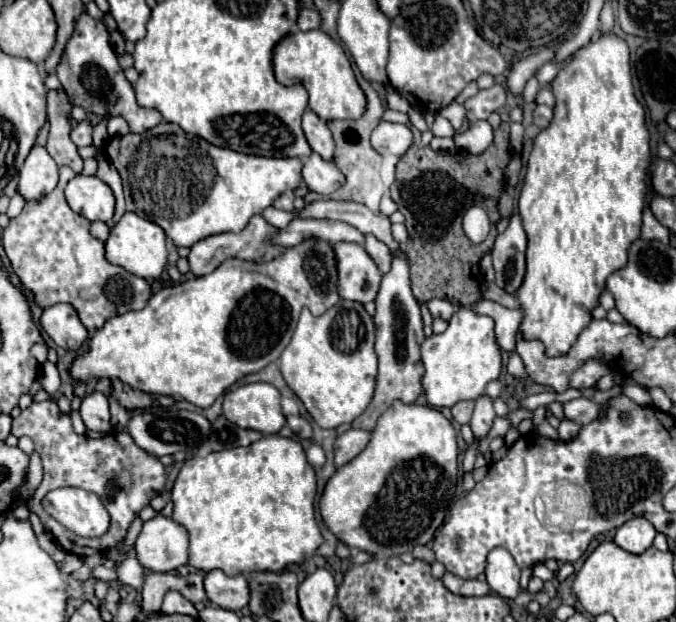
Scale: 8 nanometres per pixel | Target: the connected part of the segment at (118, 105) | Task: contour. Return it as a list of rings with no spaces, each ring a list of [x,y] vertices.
[[[83,13],[75,21],[73,35],[67,41],[61,61],[57,65],[57,77],[73,105],[79,105],[85,111],[95,113],[99,117],[123,115],[133,133],[143,133],[161,123],[161,113],[157,113],[155,109],[145,109],[145,107],[137,105],[133,87],[125,79],[125,75],[117,63],[117,57],[109,43],[109,33],[107,33],[105,25],[101,21],[89,17],[87,13]]]

